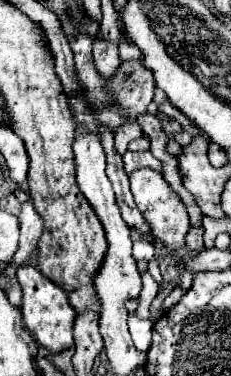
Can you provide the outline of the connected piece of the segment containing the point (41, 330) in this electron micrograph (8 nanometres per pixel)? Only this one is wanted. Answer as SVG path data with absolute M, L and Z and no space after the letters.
M32 266L18 268L16 276L22 286L22 314L24 314L24 324L30 330L30 334L50 354L58 354L70 348L72 346L72 324L74 324L76 312L74 308L70 308L66 292Z

